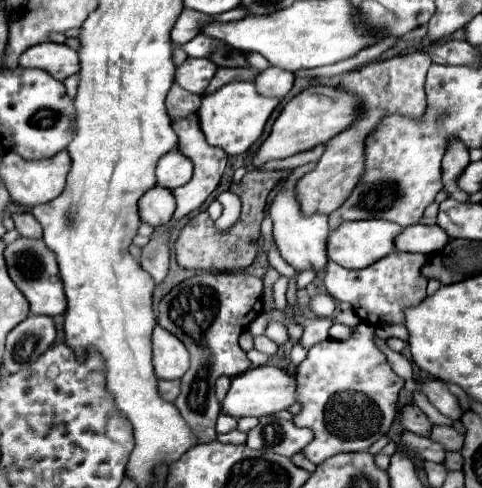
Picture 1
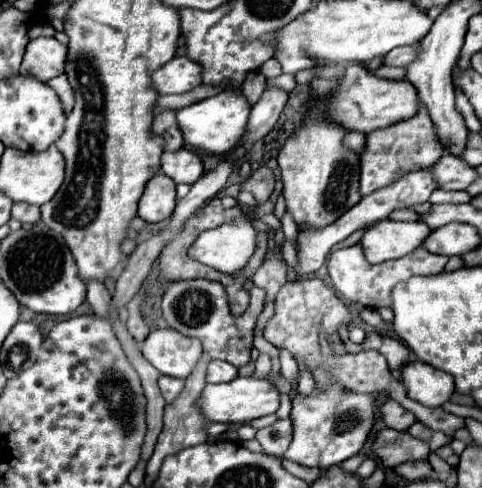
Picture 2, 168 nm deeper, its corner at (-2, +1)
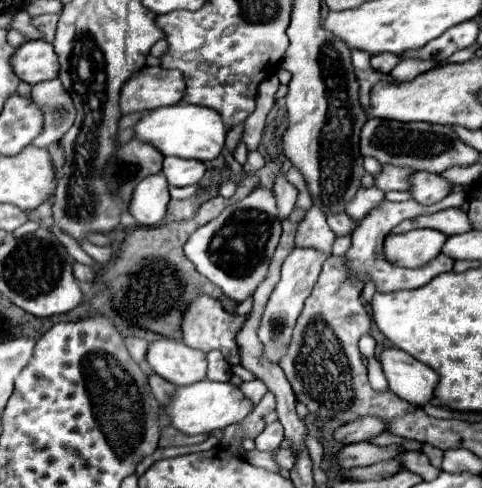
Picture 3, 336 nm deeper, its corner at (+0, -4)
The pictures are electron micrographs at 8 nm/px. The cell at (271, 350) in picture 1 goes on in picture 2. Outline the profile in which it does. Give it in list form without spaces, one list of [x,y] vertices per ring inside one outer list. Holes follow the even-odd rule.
[[[260,353],[258,361],[256,361],[256,377],[266,377],[266,375],[270,373],[270,367],[272,367],[270,355],[266,355],[266,353]]]

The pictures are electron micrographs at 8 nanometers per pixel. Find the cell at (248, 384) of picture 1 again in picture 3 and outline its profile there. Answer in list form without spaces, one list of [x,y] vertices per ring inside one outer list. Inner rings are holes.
[[[202,380],[192,386],[178,386],[176,392],[172,394],[172,400],[168,402],[168,406],[164,406],[164,412],[170,418],[170,426],[174,426],[180,432],[186,432],[188,436],[208,434],[218,428],[222,430],[230,424],[244,420],[252,410],[254,410],[252,402],[248,398],[244,398],[244,394],[234,384],[212,382],[212,380]]]

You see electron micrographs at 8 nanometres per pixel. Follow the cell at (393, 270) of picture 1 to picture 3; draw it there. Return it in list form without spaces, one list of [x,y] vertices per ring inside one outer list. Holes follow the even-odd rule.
[[[382,200],[378,208],[370,210],[360,220],[358,228],[352,234],[352,248],[346,252],[350,272],[354,272],[354,274],[360,274],[360,272],[366,274],[370,280],[376,282],[378,292],[394,292],[394,290],[406,290],[406,288],[420,288],[420,286],[428,284],[434,276],[450,272],[452,266],[454,266],[454,260],[450,256],[444,256],[444,254],[440,254],[438,258],[434,258],[430,264],[426,264],[422,268],[414,268],[414,270],[402,268],[402,266],[394,266],[394,264],[390,264],[384,258],[382,238],[388,234],[388,226],[398,226],[402,220],[414,218],[414,216],[420,216],[420,214],[430,214],[430,210],[424,208],[424,206],[420,206],[420,204],[416,204],[416,202],[412,202],[412,200],[406,200],[406,202],[388,202],[388,200]]]

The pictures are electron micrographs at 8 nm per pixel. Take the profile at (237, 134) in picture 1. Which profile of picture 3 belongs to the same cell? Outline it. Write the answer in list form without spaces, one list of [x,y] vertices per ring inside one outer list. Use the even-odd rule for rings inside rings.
[[[178,102],[172,106],[162,106],[146,112],[136,122],[134,138],[156,146],[158,152],[164,156],[194,158],[194,160],[206,162],[206,160],[214,160],[222,152],[224,140],[226,140],[226,128],[218,112],[212,112],[210,108],[204,108],[204,106]]]

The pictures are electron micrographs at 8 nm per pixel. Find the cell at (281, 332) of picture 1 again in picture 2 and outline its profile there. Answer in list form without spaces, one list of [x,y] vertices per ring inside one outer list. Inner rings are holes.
[[[280,349],[280,365],[282,365],[282,375],[292,381],[294,377],[298,377],[298,363],[292,357],[292,353],[288,349]]]

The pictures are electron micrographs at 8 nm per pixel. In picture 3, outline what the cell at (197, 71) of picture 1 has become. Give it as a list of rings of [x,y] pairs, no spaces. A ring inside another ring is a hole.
[[[144,66],[142,70],[134,72],[122,86],[120,110],[122,114],[130,114],[178,104],[184,92],[186,84],[178,70]]]

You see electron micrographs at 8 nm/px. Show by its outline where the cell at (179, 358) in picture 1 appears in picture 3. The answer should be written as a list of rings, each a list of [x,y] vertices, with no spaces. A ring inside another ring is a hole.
[[[160,338],[152,342],[146,360],[156,374],[176,386],[188,386],[206,378],[206,354],[178,340]]]

